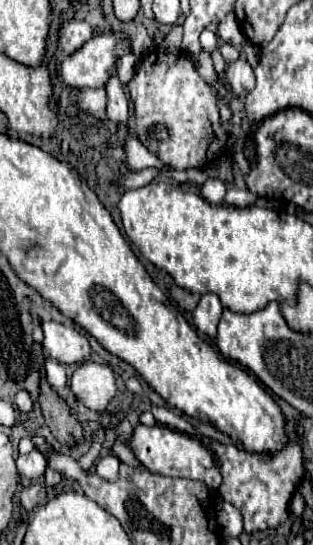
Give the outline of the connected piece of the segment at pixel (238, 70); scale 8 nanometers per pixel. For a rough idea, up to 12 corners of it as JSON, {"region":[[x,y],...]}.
{"region":[[241,56],[227,68],[233,92],[247,94],[255,88],[251,64]]}

